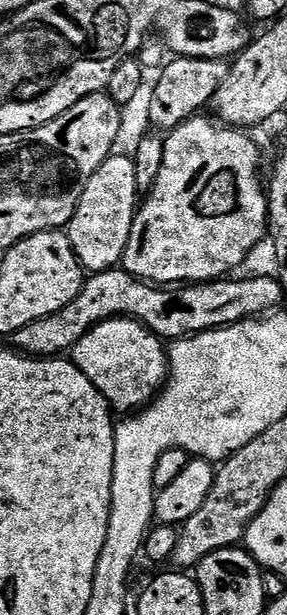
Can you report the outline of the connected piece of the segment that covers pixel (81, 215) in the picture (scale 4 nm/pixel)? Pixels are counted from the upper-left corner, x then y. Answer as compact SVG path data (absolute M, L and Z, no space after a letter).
M111 154L100 168L96 168L96 176L88 180L88 188L84 188L84 196L80 196L80 204L64 230L70 237L83 271L99 274L115 269L121 263L132 236L134 216L139 209L140 191L134 159Z

